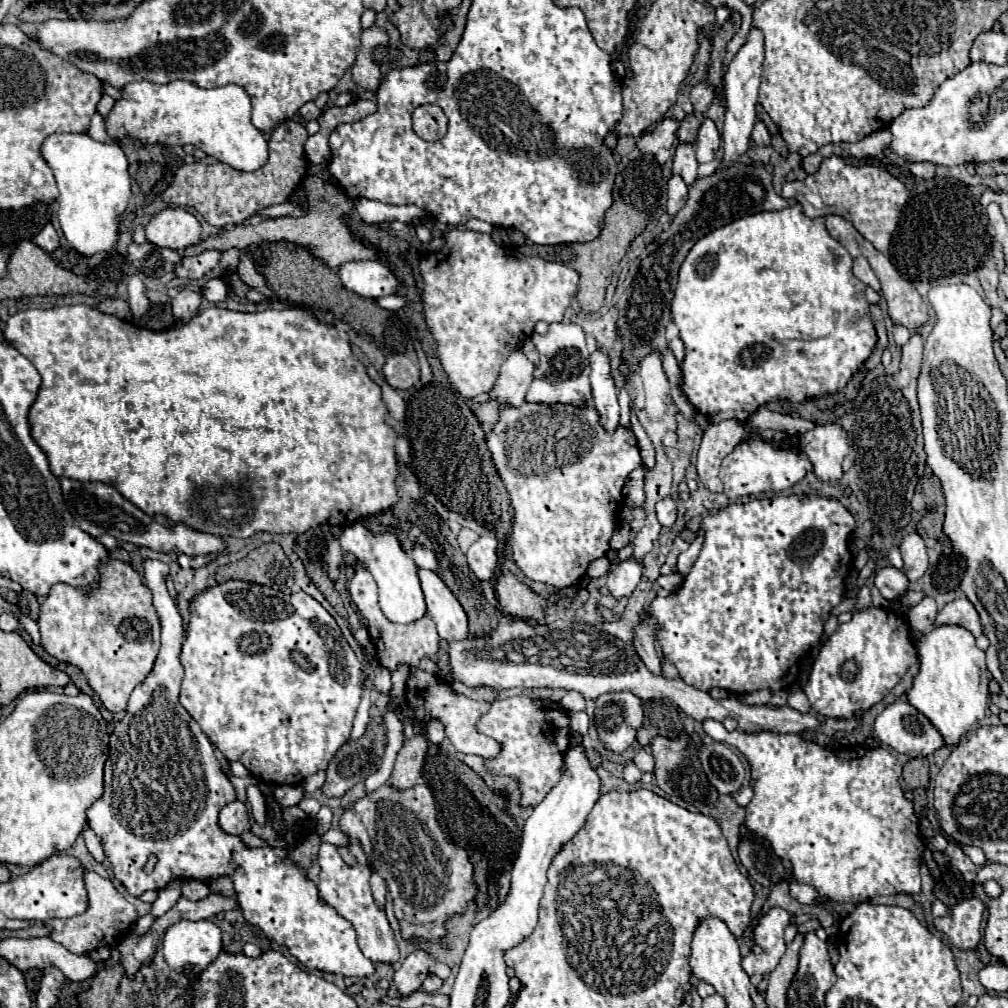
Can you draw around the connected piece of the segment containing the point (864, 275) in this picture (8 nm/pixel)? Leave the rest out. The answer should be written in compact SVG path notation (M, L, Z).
M856 257L852 271L854 271L854 275L856 275L864 285L868 285L868 287L872 287L874 291L880 293L878 277L874 275L874 271L872 271L872 267L868 265L868 259L866 259L866 257Z

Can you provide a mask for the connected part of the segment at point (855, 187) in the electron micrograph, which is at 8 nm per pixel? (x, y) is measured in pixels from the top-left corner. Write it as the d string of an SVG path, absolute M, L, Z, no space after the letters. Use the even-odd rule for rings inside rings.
M832 155L826 157L820 163L820 169L808 175L804 181L784 183L782 197L796 199L808 217L844 217L880 253L890 255L892 235L900 223L902 207L908 203L908 189L886 169L874 165L848 165L842 157Z

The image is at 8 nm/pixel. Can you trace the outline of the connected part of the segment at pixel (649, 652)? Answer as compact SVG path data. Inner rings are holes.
M650 613L646 615L646 619L638 621L634 627L634 649L640 655L640 659L644 661L644 665L654 673L660 675L660 657L656 653L654 641L656 641L656 633L660 631L660 627L656 625L656 617L652 617Z

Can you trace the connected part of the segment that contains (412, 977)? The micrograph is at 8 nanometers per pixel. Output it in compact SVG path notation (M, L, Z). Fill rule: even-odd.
M416 949L412 951L404 963L400 965L400 969L394 975L394 987L402 993L402 995L410 995L414 991L420 989L422 981L426 979L426 975L438 975L440 979L446 979L450 975L450 967L436 961L430 953L426 953L424 949Z

